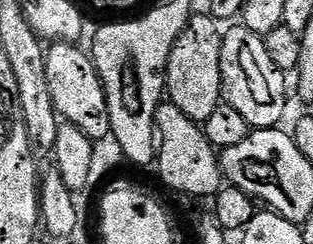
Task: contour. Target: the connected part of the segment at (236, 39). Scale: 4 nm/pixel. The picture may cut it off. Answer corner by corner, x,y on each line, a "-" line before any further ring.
236,27
224,34
221,38
221,95
224,104
235,107
243,119
247,119
250,130
254,129
276,129
282,124
285,117
285,81
286,74
271,63
271,58
267,55
265,38
255,35
250,29

